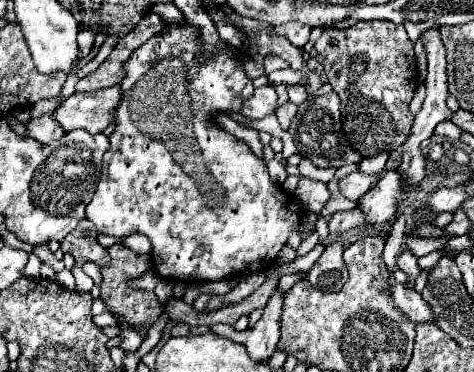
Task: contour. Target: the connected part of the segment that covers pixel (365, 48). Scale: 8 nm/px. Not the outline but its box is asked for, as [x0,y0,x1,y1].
[315,20,419,158]

